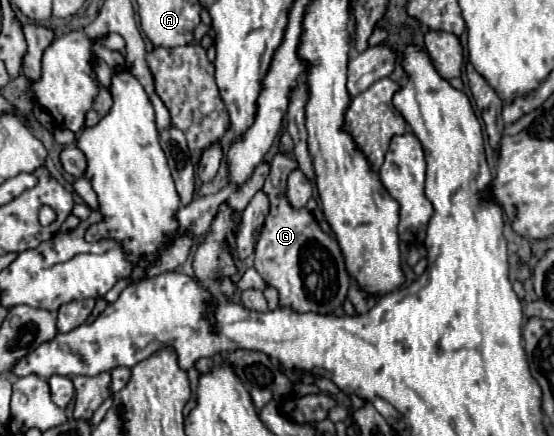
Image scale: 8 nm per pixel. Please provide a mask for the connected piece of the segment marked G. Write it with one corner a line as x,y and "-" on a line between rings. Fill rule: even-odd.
282,152
270,160
270,174
262,188
270,200
270,212
264,222
264,230
260,232
262,236
256,242
254,268
262,274
268,286
274,286
280,292
280,306
292,306
298,312
332,314
346,298
350,274
338,242
320,230
312,212
306,208
296,210
288,202
286,180
296,168
296,158

